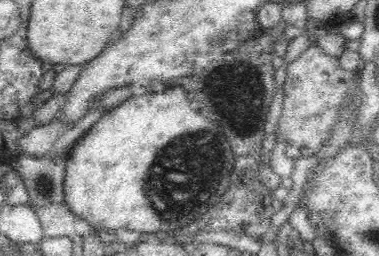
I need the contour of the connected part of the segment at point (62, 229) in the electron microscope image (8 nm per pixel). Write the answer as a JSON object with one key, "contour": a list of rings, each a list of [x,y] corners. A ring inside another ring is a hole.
{"contour":[[[68,205],[46,206],[46,208],[33,208],[39,216],[43,236],[48,238],[60,238],[76,236],[74,228],[74,213]]]}

